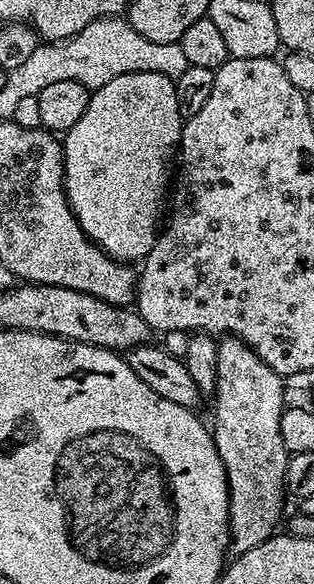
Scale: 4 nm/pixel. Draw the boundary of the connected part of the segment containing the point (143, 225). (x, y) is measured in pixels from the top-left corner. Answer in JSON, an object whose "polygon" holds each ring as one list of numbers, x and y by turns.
{"polygon":[[138,72,137,74,121,74,113,78,113,82,105,82,105,86,91,92,89,106,85,106,85,114,62,137,63,146,63,185,67,187,67,201,71,203,73,214,83,227,83,232,90,237,94,244,107,252,115,260,124,262,139,262,153,250,165,220,165,209,169,204,169,181,173,176,173,161,177,156,179,138,181,135,181,119,178,112,177,94,175,93,175,80,169,76,153,74,152,72]]}

